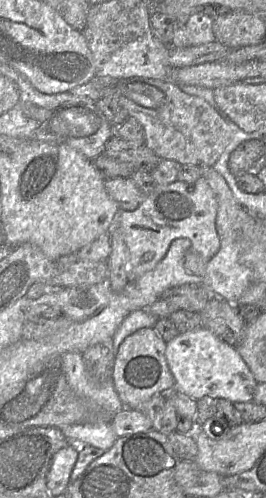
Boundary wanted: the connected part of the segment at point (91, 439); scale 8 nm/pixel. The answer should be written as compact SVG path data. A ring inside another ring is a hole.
M110 422L79 423L59 429L69 441L81 441L105 452L113 446L118 438Z

